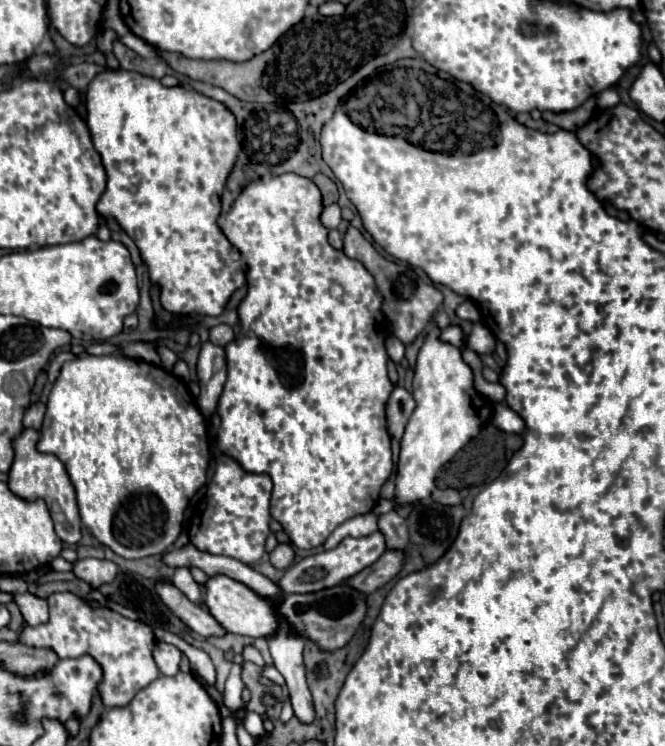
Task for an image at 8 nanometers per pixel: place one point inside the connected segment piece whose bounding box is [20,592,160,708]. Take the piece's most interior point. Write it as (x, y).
(123, 647)

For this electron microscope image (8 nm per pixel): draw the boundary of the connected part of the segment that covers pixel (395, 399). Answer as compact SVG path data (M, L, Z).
M394 388L390 394L388 406L386 406L386 418L388 418L388 432L394 440L402 440L402 434L406 430L406 424L416 408L416 402L412 394L404 388Z

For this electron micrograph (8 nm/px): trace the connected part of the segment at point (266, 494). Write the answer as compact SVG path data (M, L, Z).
M220 456L208 492L192 512L188 528L190 542L208 554L230 556L244 564L258 562L270 534L270 496L272 480L268 474L246 472L230 456Z

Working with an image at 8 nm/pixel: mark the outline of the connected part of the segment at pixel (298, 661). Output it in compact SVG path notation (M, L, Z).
M280 620L280 628L272 636L268 636L268 648L274 658L274 666L286 680L294 716L302 724L312 724L314 706L312 706L310 690L306 686L306 674L302 664L304 638L296 636L296 632L292 632L292 628L288 628L284 620Z

